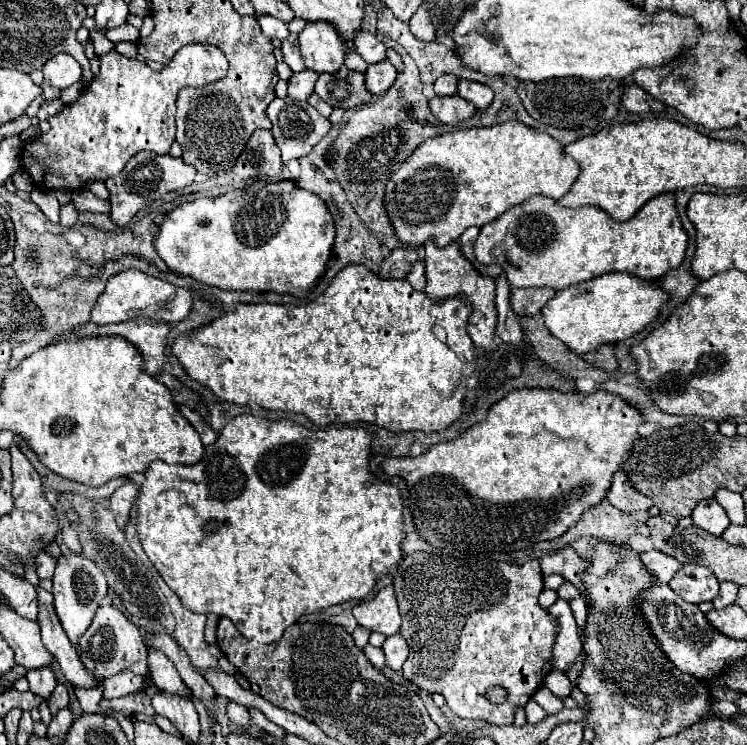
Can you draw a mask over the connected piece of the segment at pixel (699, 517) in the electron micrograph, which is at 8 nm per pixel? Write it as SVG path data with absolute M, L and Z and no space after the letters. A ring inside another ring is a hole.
M715 498L709 500L701 500L701 504L697 504L697 508L691 514L693 524L703 528L709 534L721 536L725 532L725 528L731 524L727 512L721 508L721 504Z

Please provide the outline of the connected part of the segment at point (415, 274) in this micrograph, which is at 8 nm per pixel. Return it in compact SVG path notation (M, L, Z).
M417 260L417 262L411 266L411 270L409 270L409 274L407 274L407 282L409 282L415 290L419 290L419 292L425 290L425 266L423 266L421 260Z

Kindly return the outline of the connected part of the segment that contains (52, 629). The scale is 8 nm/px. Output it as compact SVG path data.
M37 587L35 590L37 590L37 596L39 596L37 624L41 628L43 646L61 664L61 670L63 670L63 674L65 674L65 678L69 680L71 686L91 688L93 686L93 674L89 674L85 670L85 666L79 660L79 654L69 644L69 638L65 636L61 622L57 620L57 614L53 612L53 594L41 590L41 587Z

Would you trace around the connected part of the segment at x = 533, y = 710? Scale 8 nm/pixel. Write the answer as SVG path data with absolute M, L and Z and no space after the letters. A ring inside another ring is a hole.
M533 698L527 702L525 706L525 714L527 714L527 722L537 722L537 720L543 720L543 716L547 714Z

